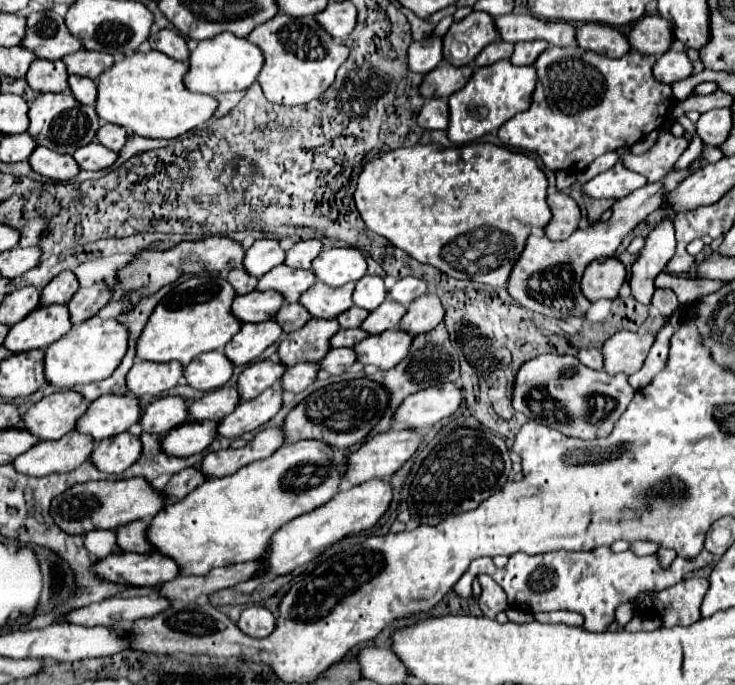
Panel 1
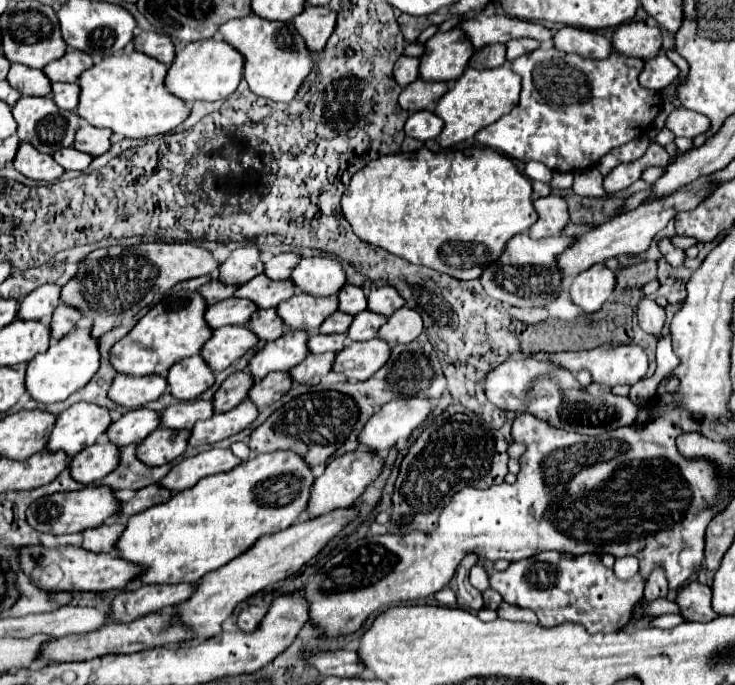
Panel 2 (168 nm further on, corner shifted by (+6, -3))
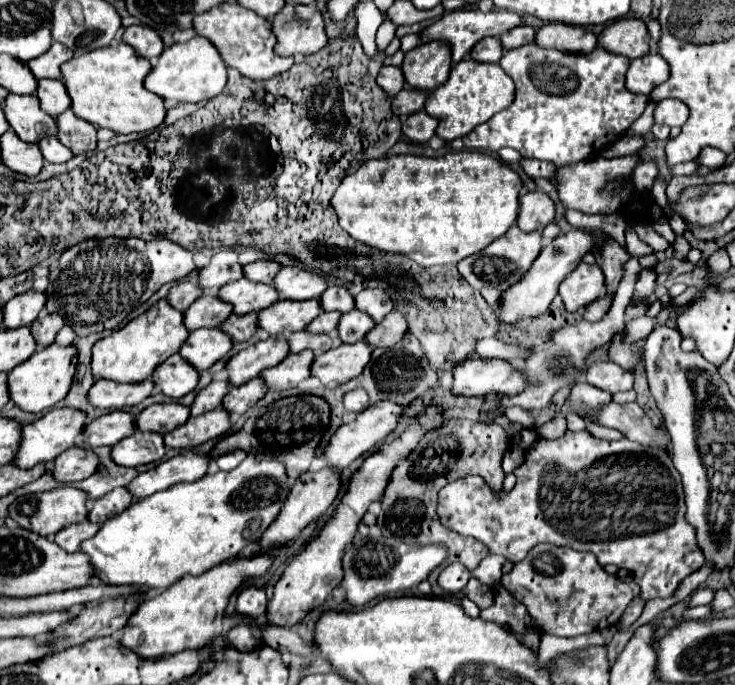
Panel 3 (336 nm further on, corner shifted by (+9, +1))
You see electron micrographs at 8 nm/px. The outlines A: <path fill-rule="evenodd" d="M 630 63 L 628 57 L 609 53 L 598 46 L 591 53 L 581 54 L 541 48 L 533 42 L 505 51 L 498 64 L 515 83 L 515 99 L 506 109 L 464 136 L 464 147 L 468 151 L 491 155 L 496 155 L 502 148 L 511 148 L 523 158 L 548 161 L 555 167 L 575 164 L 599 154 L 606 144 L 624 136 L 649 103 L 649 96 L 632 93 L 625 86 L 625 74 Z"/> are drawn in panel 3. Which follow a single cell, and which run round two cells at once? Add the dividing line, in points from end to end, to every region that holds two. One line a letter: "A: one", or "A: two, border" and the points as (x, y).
A: one

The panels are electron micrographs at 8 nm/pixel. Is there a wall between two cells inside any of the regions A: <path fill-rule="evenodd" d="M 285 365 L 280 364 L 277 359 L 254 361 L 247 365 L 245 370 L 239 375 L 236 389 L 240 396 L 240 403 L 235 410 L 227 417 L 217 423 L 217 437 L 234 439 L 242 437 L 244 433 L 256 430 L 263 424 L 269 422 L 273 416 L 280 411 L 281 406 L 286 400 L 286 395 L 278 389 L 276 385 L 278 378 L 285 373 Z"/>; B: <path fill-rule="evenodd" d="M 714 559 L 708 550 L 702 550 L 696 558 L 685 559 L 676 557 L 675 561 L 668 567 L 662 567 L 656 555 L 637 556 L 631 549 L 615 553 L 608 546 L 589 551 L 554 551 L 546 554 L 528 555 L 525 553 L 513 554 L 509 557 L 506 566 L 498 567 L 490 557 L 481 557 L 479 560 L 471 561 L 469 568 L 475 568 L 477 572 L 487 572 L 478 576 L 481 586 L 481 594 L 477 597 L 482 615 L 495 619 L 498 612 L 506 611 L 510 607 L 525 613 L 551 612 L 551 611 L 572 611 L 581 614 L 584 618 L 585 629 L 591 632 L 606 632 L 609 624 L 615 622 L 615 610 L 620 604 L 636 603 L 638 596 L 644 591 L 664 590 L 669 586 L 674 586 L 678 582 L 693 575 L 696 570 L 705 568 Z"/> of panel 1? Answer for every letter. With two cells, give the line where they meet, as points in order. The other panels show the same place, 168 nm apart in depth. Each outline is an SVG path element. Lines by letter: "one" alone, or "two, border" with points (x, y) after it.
A: two, border (275, 385), (273, 384), (256, 396), (240, 402)
B: two, border (487, 575), (504, 592), (509, 607)

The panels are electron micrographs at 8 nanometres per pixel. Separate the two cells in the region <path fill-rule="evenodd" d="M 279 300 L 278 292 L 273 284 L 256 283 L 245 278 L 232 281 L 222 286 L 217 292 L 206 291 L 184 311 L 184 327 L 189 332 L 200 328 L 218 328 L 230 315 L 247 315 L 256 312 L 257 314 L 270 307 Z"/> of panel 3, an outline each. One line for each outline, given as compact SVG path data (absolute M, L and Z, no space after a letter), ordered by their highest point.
M245 278L222 286L216 294L218 299L232 305L235 315L258 314L279 300L273 284L256 283Z
M206 291L184 311L184 327L189 332L200 328L218 328L232 313L232 305L218 299L215 292Z

